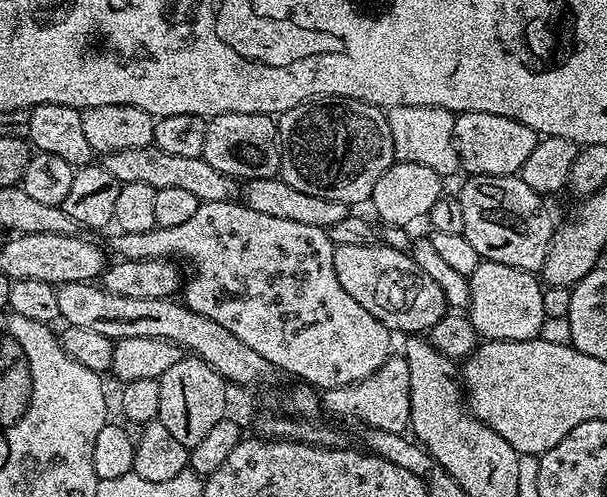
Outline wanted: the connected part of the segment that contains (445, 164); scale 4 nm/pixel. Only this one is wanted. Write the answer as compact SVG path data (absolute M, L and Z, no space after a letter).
M404 105L386 111L388 129L392 129L392 149L399 163L425 165L438 175L459 174L458 147L454 143L455 112L432 105Z

